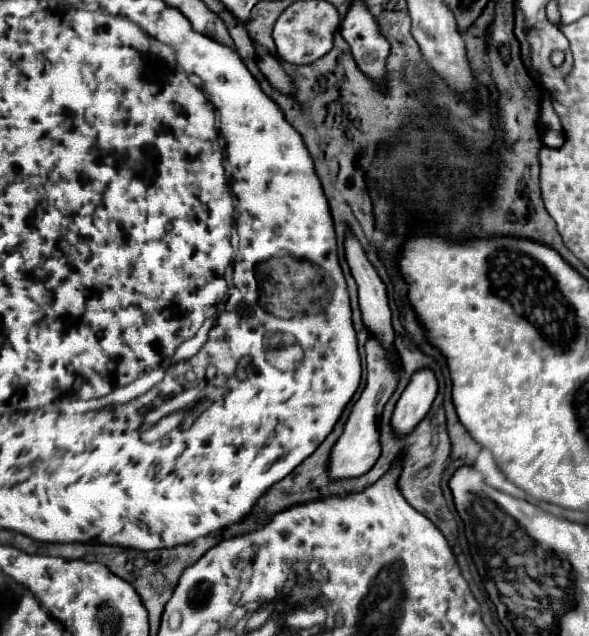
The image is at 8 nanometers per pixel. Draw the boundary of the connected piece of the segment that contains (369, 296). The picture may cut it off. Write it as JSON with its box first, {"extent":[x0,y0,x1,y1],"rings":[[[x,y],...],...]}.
{"extent":[345,230,393,348],"rings":[[[347,230],[345,234],[345,258],[351,268],[351,274],[359,286],[359,304],[363,312],[363,322],[373,332],[385,336],[385,344],[393,348],[393,328],[391,328],[391,310],[387,304],[385,284],[377,276],[375,268],[367,260],[357,236]]]}

